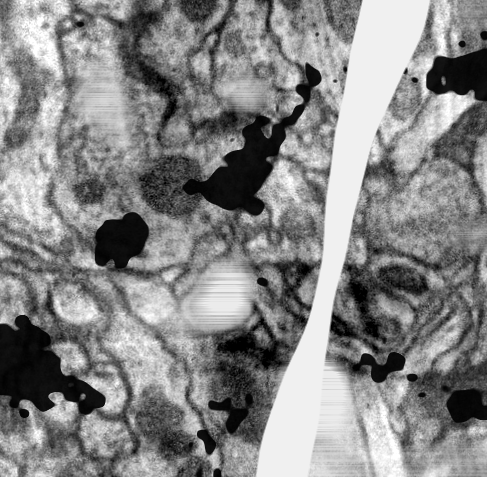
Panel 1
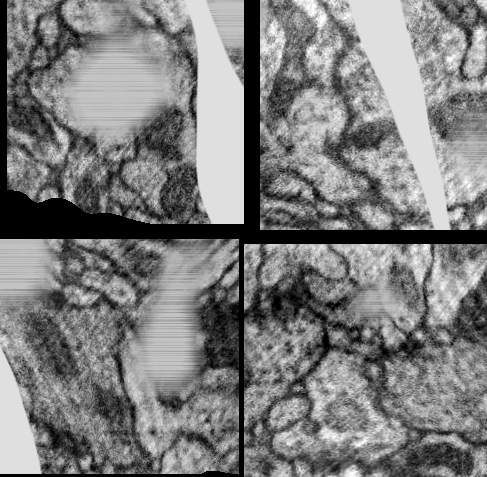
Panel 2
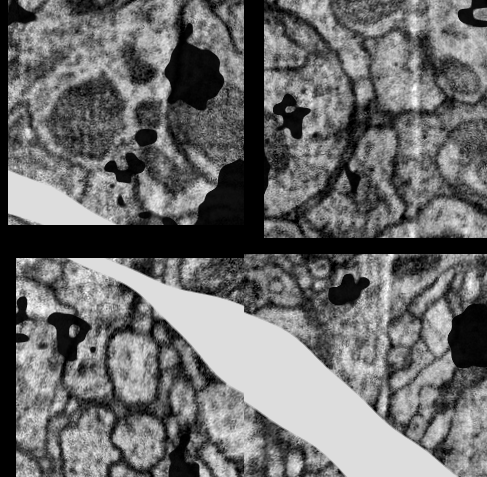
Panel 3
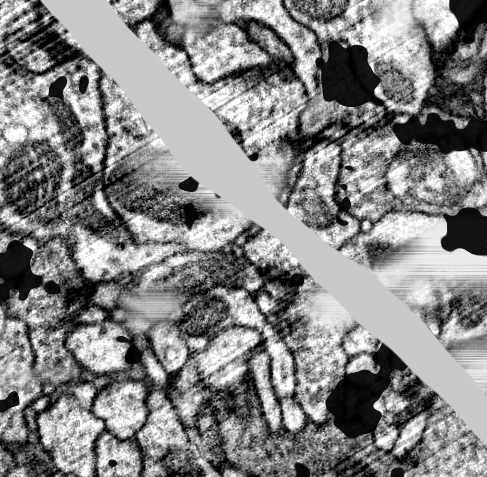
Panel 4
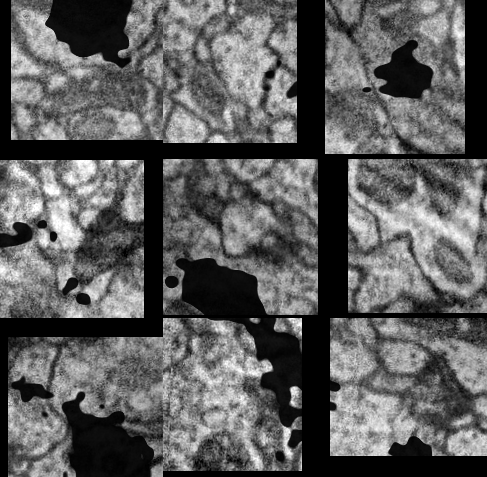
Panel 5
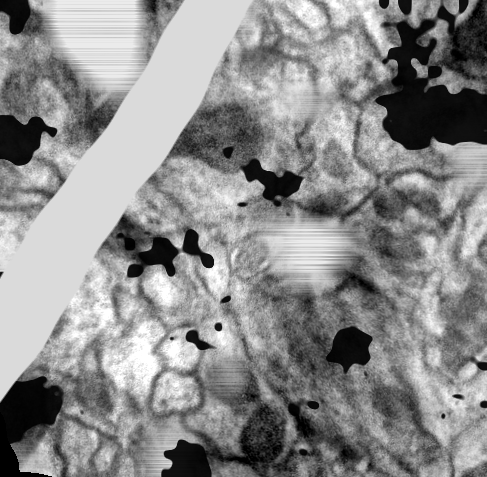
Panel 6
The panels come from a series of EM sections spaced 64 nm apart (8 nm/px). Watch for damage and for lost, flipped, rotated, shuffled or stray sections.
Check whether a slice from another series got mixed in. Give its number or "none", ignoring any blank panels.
none

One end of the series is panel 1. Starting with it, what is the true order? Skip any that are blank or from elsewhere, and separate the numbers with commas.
1, 2, 6, 5, 4, 3

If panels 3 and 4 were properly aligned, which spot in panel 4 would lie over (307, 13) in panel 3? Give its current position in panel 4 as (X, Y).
(262, 10)

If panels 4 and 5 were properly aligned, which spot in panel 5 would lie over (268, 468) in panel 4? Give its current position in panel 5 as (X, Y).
(441, 134)

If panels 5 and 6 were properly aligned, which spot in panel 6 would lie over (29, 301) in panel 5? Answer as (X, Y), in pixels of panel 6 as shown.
(403, 394)

